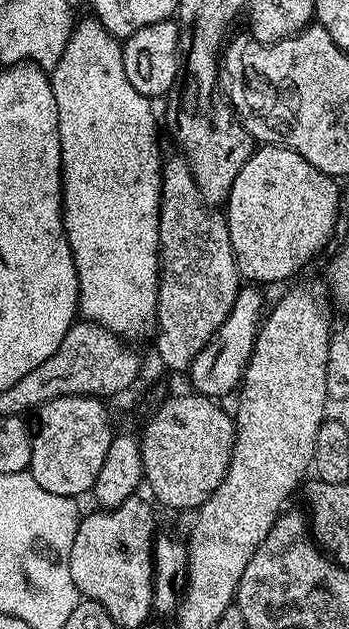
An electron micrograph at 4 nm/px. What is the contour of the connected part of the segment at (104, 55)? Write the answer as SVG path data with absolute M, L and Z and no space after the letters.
M89 17L74 24L69 41L65 45L65 53L61 53L61 61L49 72L53 101L57 101L57 129L61 137L61 165L63 166L63 228L69 241L69 249L73 253L73 261L77 269L79 282L79 315L88 323L96 323L109 329L121 339L136 341L147 330L156 326L155 306L159 292L159 202L163 192L164 156L159 156L159 127L155 124L155 111L151 108L152 100L133 89L129 78L125 75L122 61L123 43L111 35L105 25L97 18Z

